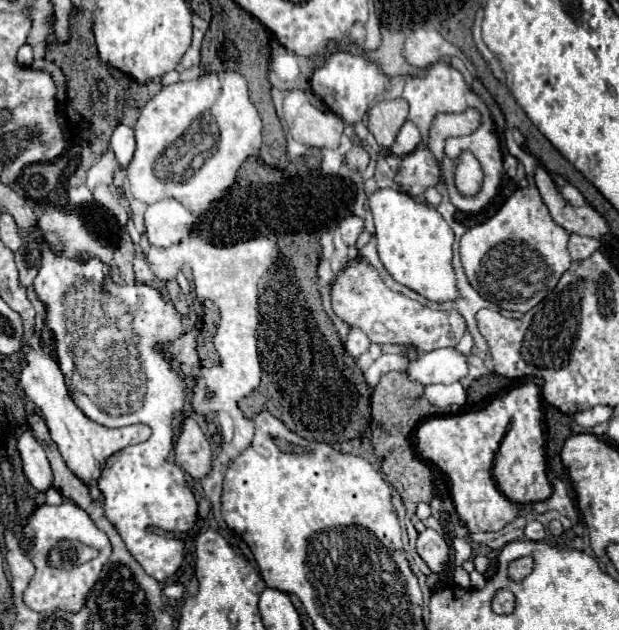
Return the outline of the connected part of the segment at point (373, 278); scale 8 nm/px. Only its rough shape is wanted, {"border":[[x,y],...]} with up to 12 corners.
{"border":[[358,258],[334,312],[378,344],[456,346],[466,322],[386,288]]}

